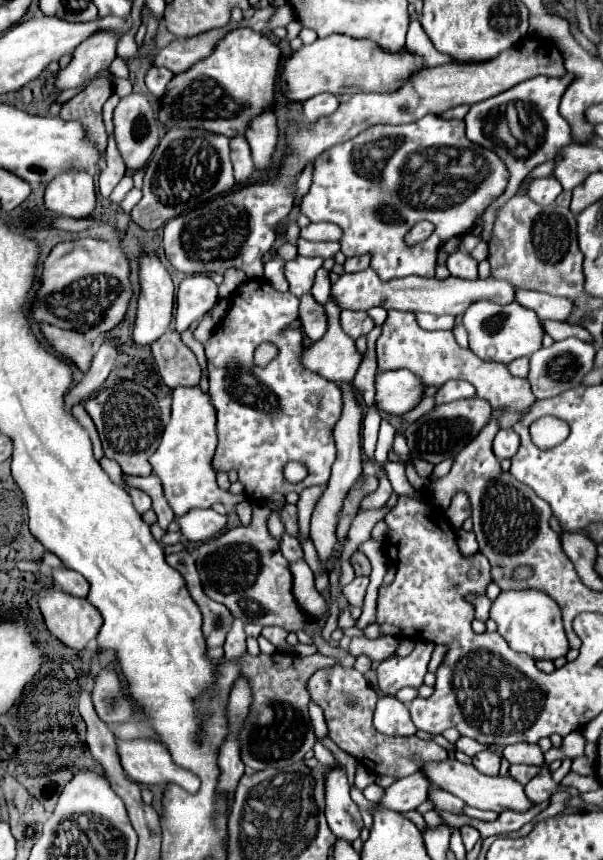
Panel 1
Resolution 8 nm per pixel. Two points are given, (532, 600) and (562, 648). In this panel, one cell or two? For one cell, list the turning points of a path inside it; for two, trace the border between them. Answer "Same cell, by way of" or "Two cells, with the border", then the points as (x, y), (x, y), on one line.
Same cell, by way of (541, 613), (545, 637)

